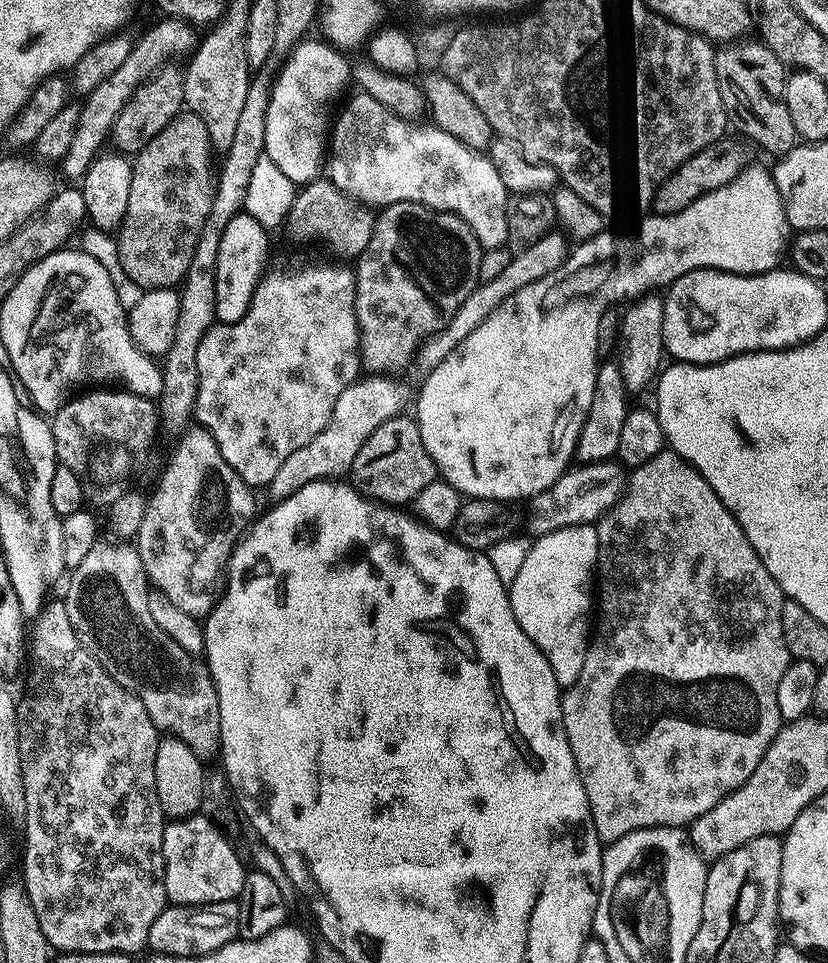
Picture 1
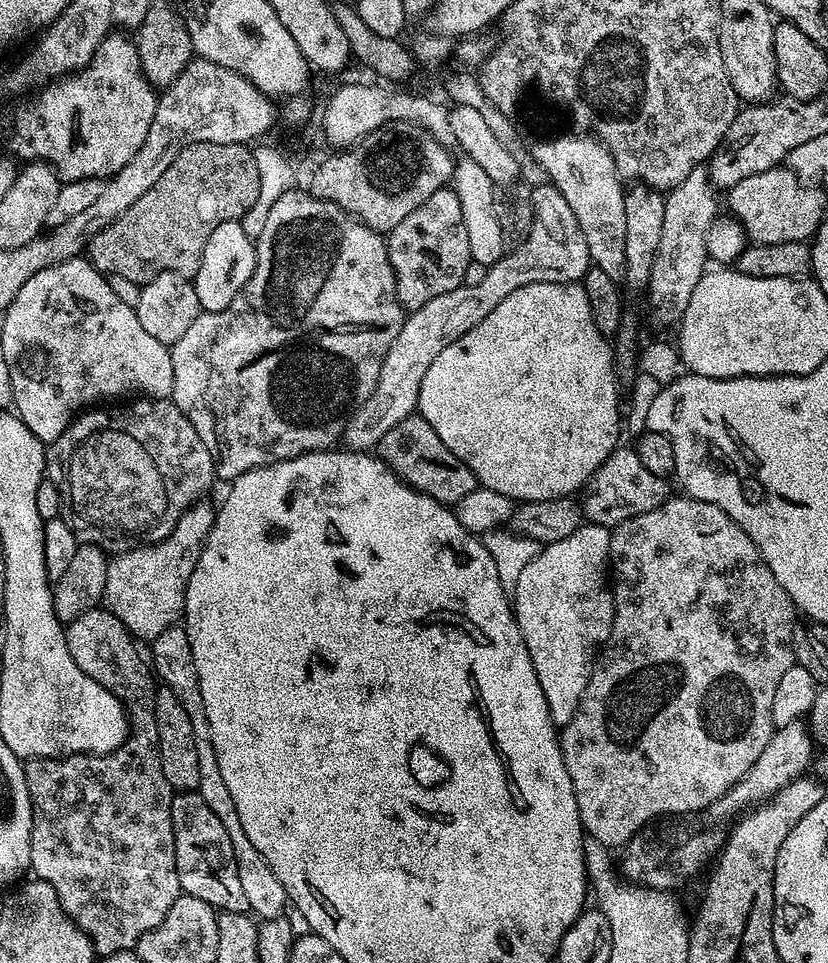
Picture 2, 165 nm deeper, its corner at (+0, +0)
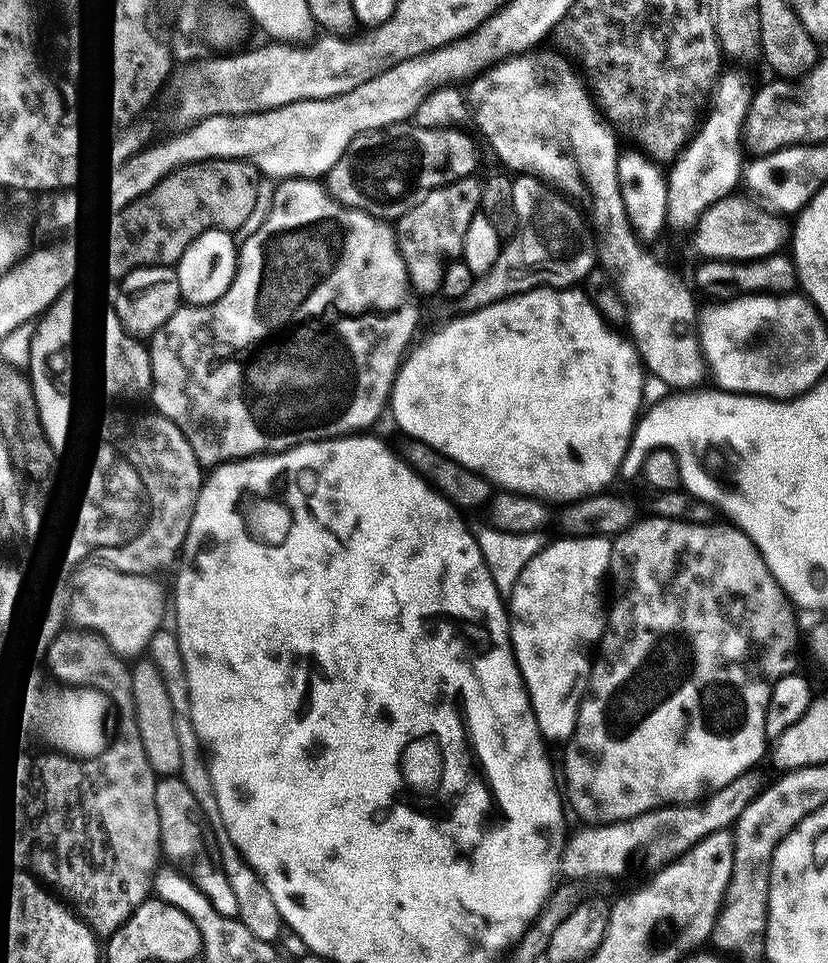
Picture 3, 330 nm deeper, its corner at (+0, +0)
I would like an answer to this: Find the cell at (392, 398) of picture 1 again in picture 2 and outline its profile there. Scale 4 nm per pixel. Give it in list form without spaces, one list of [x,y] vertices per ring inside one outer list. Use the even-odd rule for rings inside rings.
[[[550,182],[532,188],[532,201],[534,202],[534,222],[530,234],[519,246],[501,256],[497,264],[487,265],[485,272],[488,273],[477,284],[468,282],[450,290],[450,294],[438,294],[438,298],[430,298],[426,306],[411,309],[405,315],[402,330],[398,330],[398,338],[394,338],[394,346],[390,346],[382,362],[378,382],[370,398],[363,401],[348,417],[342,437],[345,449],[354,452],[368,452],[375,449],[381,438],[391,428],[398,426],[402,418],[413,415],[420,402],[422,378],[426,378],[426,370],[430,370],[434,358],[438,358],[438,354],[442,354],[442,350],[446,350],[450,342],[458,342],[462,334],[474,330],[474,326],[478,326],[478,322],[482,322],[482,318],[486,318],[486,314],[490,314],[490,310],[494,310],[494,306],[498,306],[502,298],[510,298],[514,290],[531,284],[574,284],[583,281],[592,264],[592,259],[588,253],[586,238],[582,236],[582,226],[578,226],[578,218],[574,218],[574,210],[570,210],[570,202],[566,202],[566,198],[562,198],[562,194]]]

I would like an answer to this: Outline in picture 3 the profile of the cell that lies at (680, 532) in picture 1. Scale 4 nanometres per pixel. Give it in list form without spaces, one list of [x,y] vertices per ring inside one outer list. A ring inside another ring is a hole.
[[[652,514],[649,520],[639,519],[627,531],[612,540],[609,573],[624,572],[616,584],[616,601],[606,612],[606,627],[598,651],[592,661],[592,677],[582,703],[578,722],[564,752],[564,776],[568,779],[566,800],[588,824],[617,824],[619,820],[647,817],[657,808],[678,804],[694,804],[714,793],[734,778],[751,773],[752,767],[766,756],[766,706],[772,687],[783,678],[793,675],[796,668],[796,616],[794,605],[770,574],[762,554],[746,533],[731,523],[691,524],[688,518],[673,518]]]

